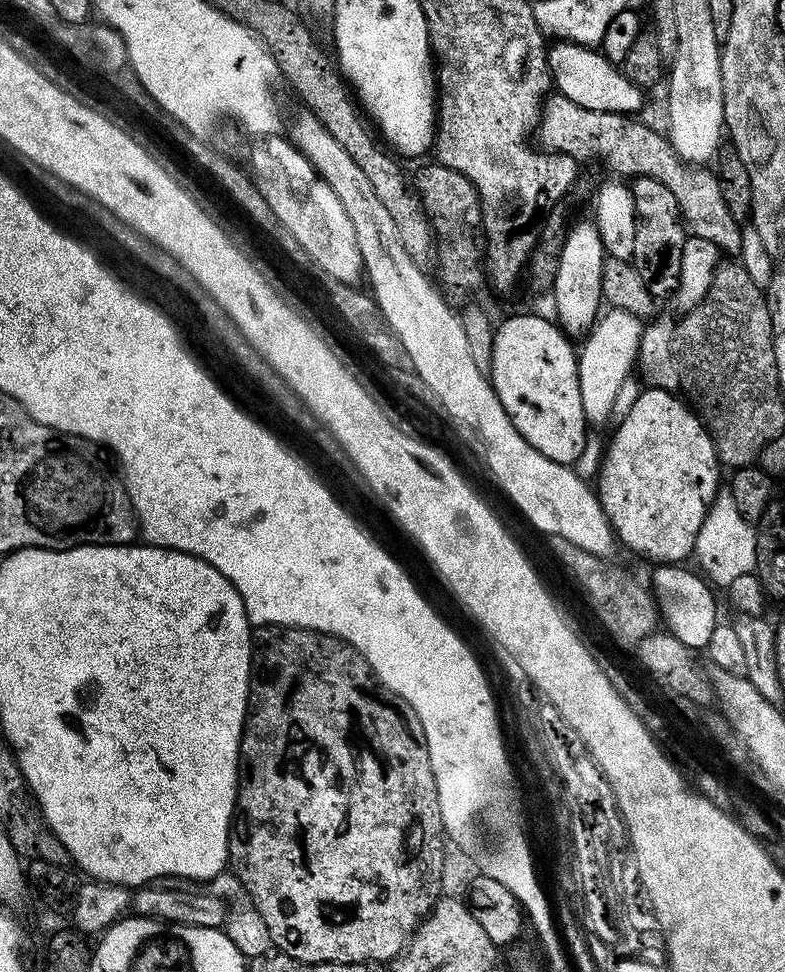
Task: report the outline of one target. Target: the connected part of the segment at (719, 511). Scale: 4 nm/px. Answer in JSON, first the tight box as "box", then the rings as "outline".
{"box":[694,487,756,590],"outline":[[[721,487],[714,502],[709,504],[702,530],[698,530],[694,560],[700,563],[699,571],[720,590],[727,590],[730,582],[735,582],[741,574],[755,572],[756,529],[753,521],[742,518],[731,487]]]}

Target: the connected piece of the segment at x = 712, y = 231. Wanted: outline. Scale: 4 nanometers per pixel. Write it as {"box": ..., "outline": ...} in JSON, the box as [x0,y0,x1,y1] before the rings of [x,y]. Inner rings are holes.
{"box":[538,94,742,253],"outline":[[[552,94],[542,105],[538,125],[539,147],[549,152],[563,152],[577,162],[601,160],[620,178],[649,176],[662,182],[662,186],[666,186],[666,190],[678,198],[680,215],[691,235],[714,242],[721,253],[739,253],[742,224],[734,218],[734,214],[730,214],[730,206],[726,198],[722,198],[722,186],[715,171],[704,166],[689,166],[672,149],[663,131],[655,132],[650,125],[636,119],[640,118],[618,112],[586,110],[570,102],[570,98]]]}

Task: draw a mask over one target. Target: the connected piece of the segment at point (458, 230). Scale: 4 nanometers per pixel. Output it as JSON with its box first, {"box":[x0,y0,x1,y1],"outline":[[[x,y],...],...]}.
{"box":[414,162,486,305],"outline":[[[431,162],[416,176],[414,192],[427,212],[431,227],[438,237],[435,245],[435,259],[440,264],[440,280],[445,284],[442,292],[453,305],[463,305],[471,292],[486,284],[486,264],[476,257],[477,229],[483,225],[484,215],[480,209],[480,195],[476,187],[458,170],[450,170],[445,164]]]}

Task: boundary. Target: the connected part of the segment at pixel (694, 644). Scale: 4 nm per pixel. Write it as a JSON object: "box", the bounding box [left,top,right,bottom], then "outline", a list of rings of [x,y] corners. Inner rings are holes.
{"box":[650,564,718,650],"outline":[[[662,564],[656,567],[653,567],[652,572],[652,584],[650,583],[650,591],[655,599],[656,606],[658,609],[659,619],[662,621],[663,627],[667,632],[671,634],[674,638],[678,638],[678,642],[682,642],[687,648],[693,650],[704,650],[707,649],[708,643],[710,642],[710,634],[714,634],[714,630],[716,629],[718,623],[718,617],[716,617],[716,596],[717,593],[714,591],[713,585],[709,583],[707,579],[699,571],[693,570],[691,572],[690,569],[684,568],[688,566],[681,566],[680,564]]]}

